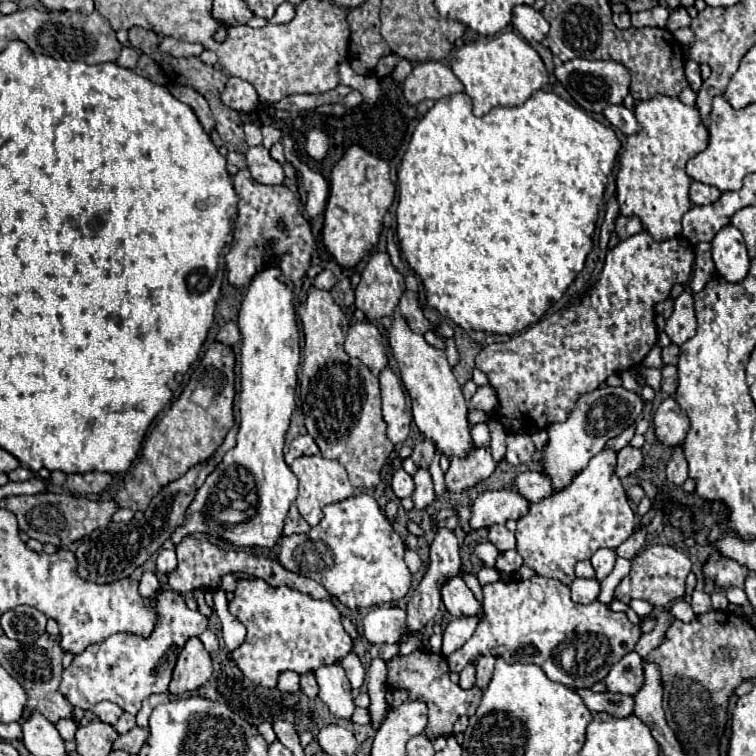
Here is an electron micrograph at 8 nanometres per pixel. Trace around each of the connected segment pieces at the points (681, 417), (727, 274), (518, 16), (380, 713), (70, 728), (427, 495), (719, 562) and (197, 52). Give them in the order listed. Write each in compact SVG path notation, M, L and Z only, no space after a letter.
M663 402L653 418L657 438L667 446L683 444L685 434L689 430L689 418L683 414L677 402Z
M729 224L715 234L711 246L717 272L729 282L741 282L747 276L751 264L743 242L743 234Z
M525 4L513 8L511 24L527 42L541 42L549 32L549 22L541 16L541 12Z
M375 658L369 666L369 682L367 682L367 692L371 696L371 726L379 728L385 716L385 692L387 692L387 676L389 676L389 666L383 658Z
M59 720L55 726L57 726L57 732L61 734L63 740L73 740L75 730L77 730L77 724L73 720Z
M419 468L413 476L415 482L415 492L413 492L413 502L415 508L425 508L435 500L435 488L433 488L433 478L427 468Z
M711 554L709 562L703 566L703 574L711 578L719 588L743 588L743 580L749 574L749 570L745 570L745 566L741 566L739 562L723 558L721 554Z
M167 36L167 38L161 40L159 50L167 52L167 54L171 54L175 58L179 58L179 56L201 56L201 52L205 48L203 48L203 44L197 44L197 42L183 42L183 40Z

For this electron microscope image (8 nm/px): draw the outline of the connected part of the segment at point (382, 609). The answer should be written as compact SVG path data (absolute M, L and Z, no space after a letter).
M377 606L363 618L363 634L371 644L397 644L405 630L405 610L399 606Z

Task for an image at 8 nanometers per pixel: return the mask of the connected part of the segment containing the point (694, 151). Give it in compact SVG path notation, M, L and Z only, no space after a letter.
M655 94L649 100L637 102L635 116L641 130L627 136L625 150L621 152L621 166L615 178L616 197L623 216L639 216L643 228L657 242L663 242L681 234L681 218L691 208L691 178L685 174L685 164L707 148L709 130L701 122L697 108L665 94Z

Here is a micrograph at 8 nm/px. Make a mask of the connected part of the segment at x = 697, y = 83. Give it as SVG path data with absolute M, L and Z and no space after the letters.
M687 62L685 64L685 74L687 74L687 80L689 80L689 86L693 90L699 90L701 88L701 70L699 70L699 64L697 62Z

